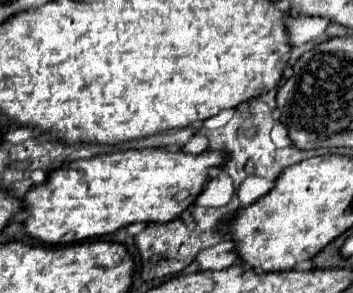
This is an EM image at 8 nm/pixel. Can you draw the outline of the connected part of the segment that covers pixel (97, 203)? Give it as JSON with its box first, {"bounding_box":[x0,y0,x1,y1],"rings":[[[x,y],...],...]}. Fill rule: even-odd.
{"bounding_box":[24,148,224,244],"rings":[[[146,148],[146,150],[122,150],[104,156],[92,156],[88,160],[74,160],[64,168],[48,174],[44,184],[34,186],[26,196],[26,212],[30,214],[24,222],[24,230],[46,244],[70,244],[90,238],[100,238],[114,234],[116,230],[130,226],[134,222],[166,222],[180,216],[188,206],[196,202],[206,182],[210,180],[208,170],[220,168],[224,164],[222,152],[208,150],[202,154],[188,154],[182,150],[166,148]]]}

